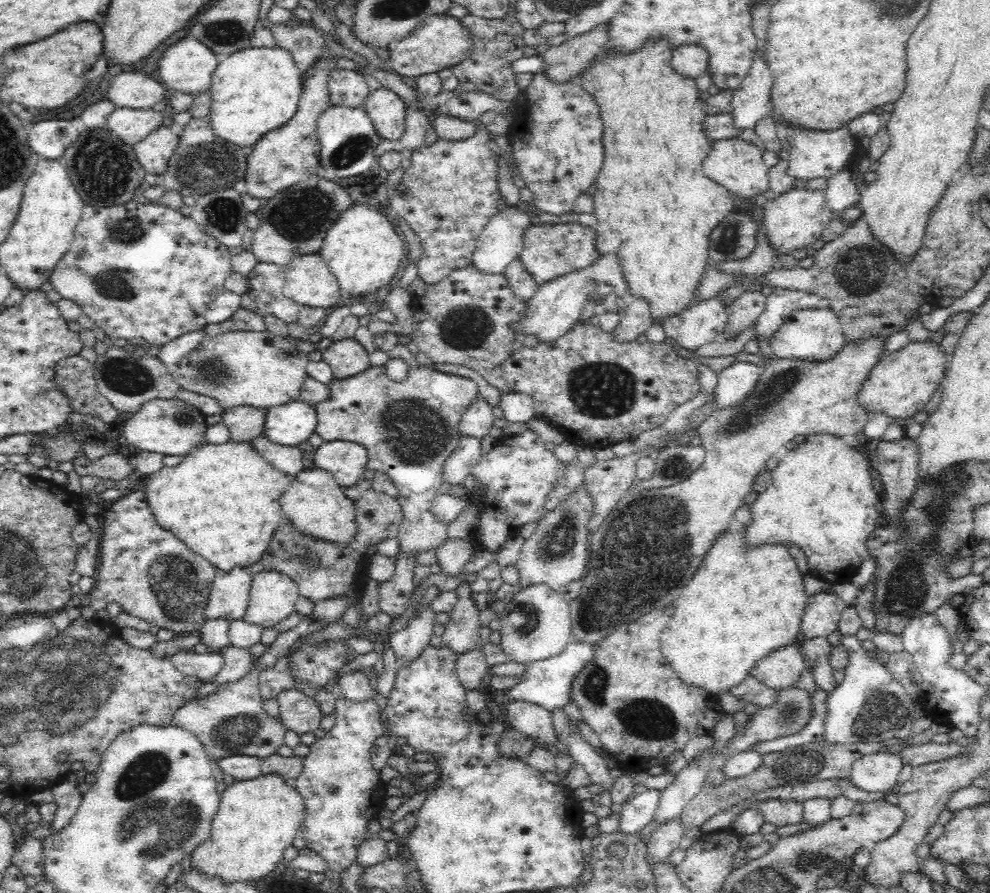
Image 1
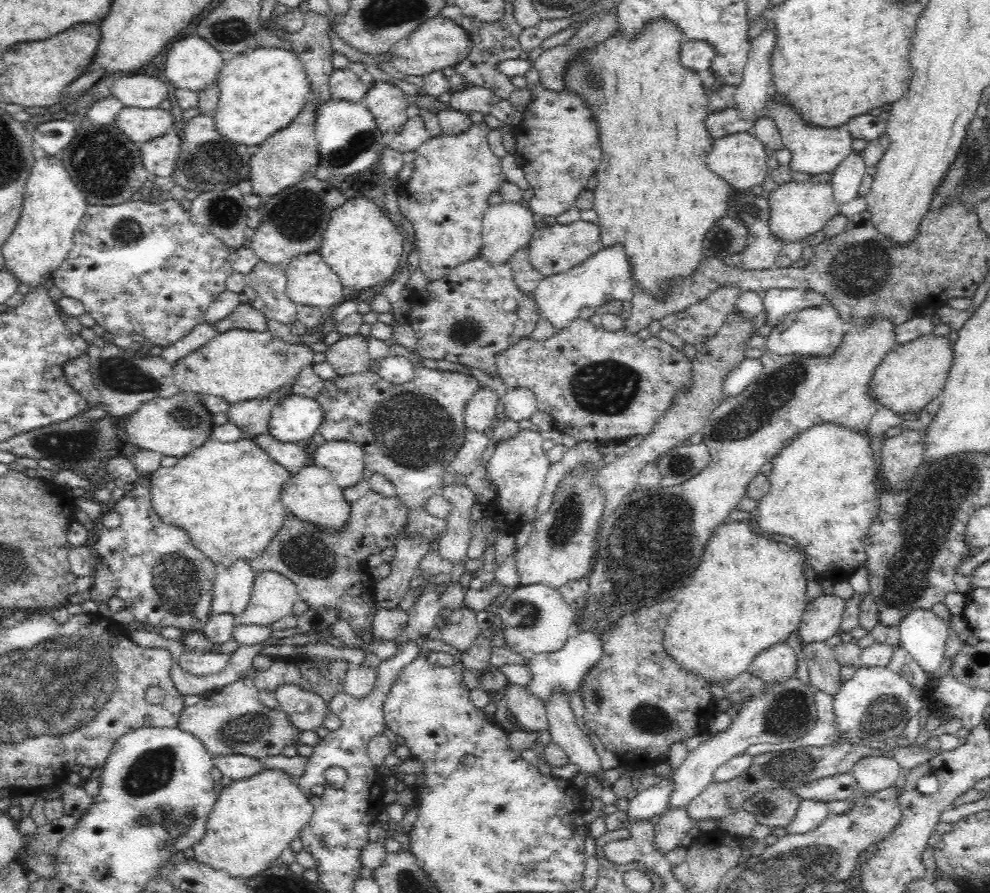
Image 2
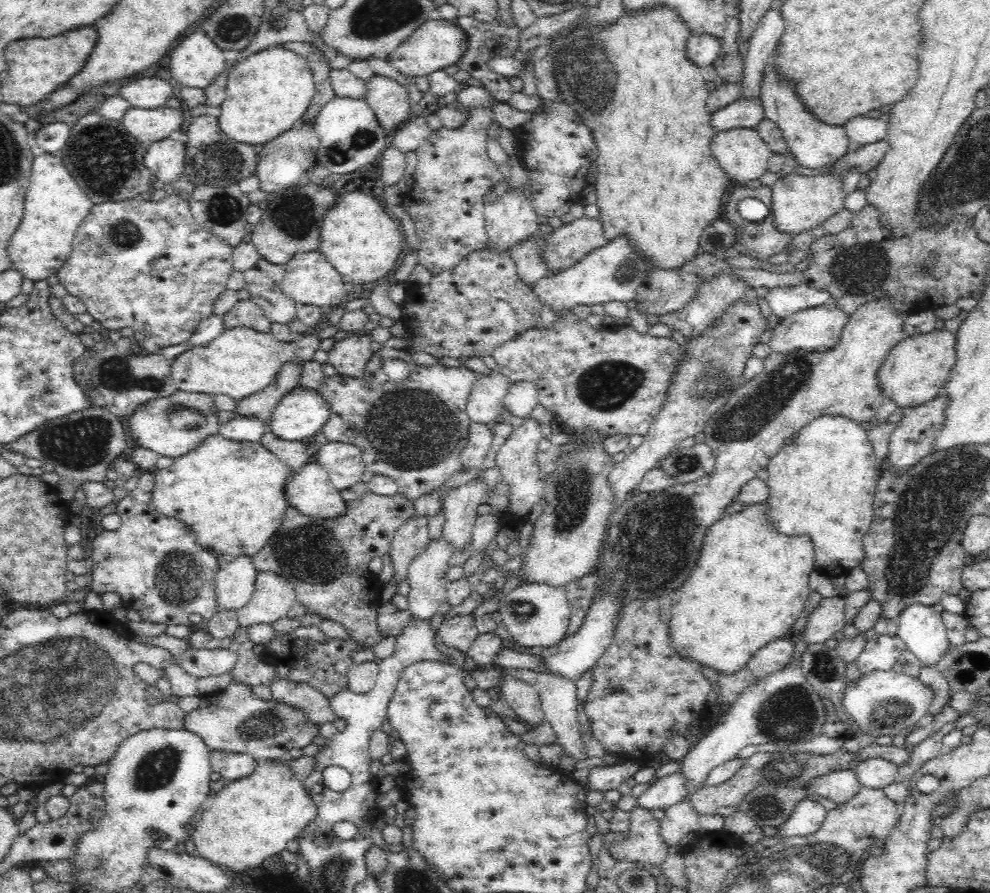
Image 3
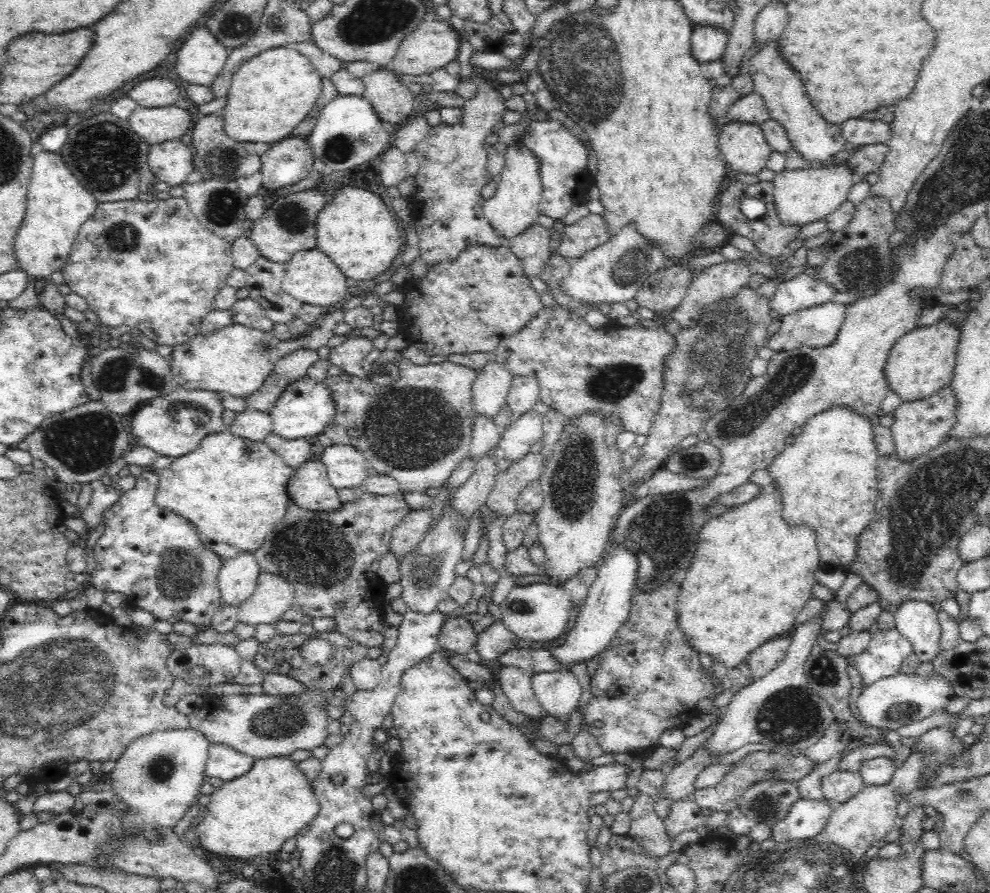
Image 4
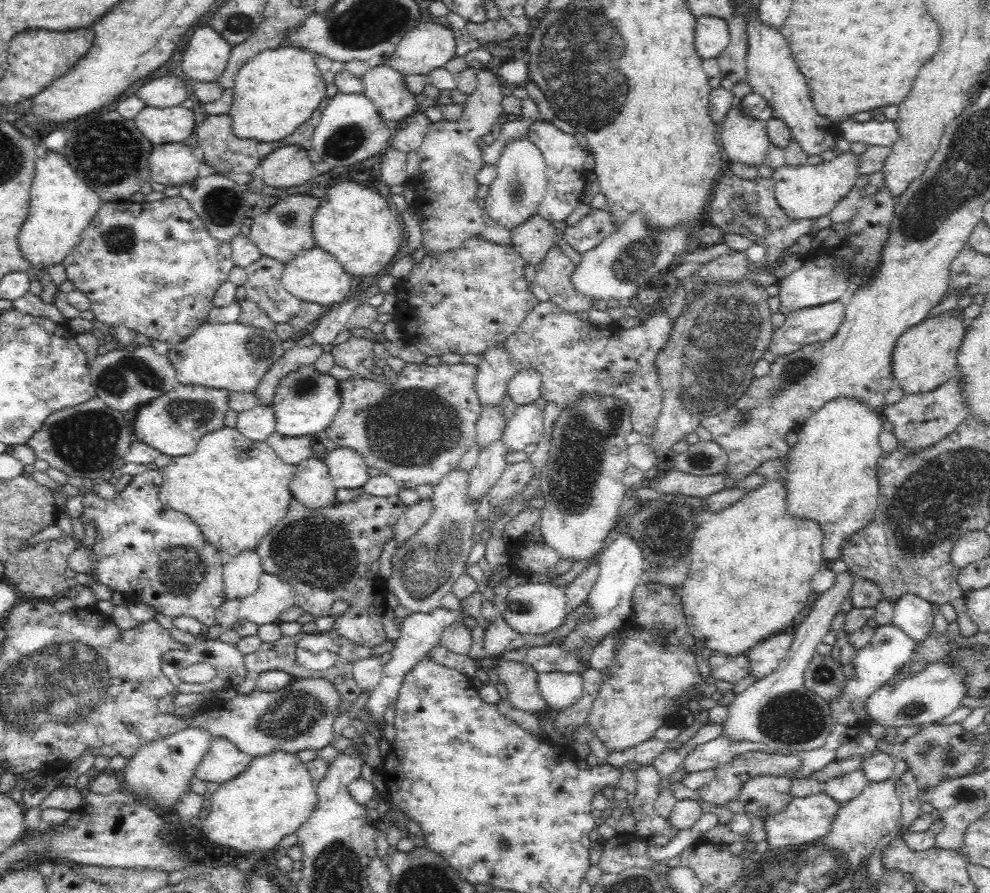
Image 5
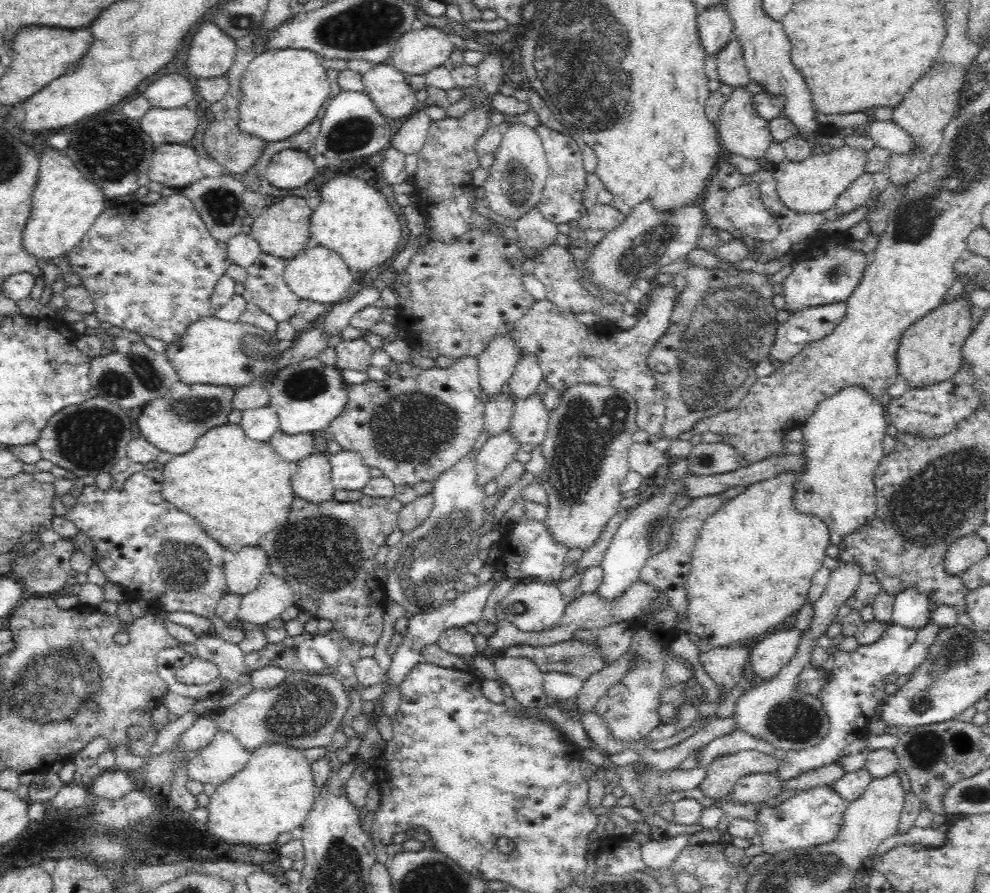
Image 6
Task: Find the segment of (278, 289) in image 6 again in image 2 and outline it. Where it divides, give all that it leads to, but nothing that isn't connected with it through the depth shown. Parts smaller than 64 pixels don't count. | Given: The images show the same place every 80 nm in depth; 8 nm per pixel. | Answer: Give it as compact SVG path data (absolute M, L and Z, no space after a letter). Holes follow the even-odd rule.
M259 260L245 277L247 285L244 292L249 303L268 320L287 325L297 321L297 304L285 293L285 266Z

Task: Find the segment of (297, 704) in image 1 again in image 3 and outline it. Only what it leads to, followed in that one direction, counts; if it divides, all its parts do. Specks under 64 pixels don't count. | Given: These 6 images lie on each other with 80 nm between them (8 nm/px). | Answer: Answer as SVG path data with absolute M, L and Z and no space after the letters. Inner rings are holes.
M273 679L270 682L272 699L291 704L294 708L303 708L307 718L314 724L336 721L338 716L331 709L329 698L310 686L288 679Z

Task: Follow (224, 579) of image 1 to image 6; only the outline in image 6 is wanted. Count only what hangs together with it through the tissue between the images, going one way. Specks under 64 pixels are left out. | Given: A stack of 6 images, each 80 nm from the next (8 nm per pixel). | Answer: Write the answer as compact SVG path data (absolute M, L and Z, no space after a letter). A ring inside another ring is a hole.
M262 547L242 548L223 566L228 586L227 592L242 597L253 592L269 566L270 559Z

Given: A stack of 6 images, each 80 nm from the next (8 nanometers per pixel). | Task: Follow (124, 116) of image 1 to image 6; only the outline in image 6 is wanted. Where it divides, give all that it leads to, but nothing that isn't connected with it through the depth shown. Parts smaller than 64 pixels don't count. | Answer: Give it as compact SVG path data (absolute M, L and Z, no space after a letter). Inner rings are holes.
M152 107L141 119L146 132L157 149L165 144L188 144L197 134L199 117L187 107L164 109Z

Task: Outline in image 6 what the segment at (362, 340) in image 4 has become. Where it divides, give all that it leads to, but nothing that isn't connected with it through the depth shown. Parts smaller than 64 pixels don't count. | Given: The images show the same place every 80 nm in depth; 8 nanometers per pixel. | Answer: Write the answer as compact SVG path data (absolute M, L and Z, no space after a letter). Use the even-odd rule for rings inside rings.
M343 340L335 346L337 360L335 366L340 370L366 372L371 364L373 350L365 340Z

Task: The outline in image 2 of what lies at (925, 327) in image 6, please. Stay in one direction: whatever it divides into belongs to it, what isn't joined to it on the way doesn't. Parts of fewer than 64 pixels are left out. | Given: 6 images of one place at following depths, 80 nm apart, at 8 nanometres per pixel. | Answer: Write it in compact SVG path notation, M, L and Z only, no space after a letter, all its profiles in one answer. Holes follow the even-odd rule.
M920 335L911 342L897 345L884 357L869 382L871 395L898 416L918 415L926 404L941 396L952 363L953 347L948 336Z

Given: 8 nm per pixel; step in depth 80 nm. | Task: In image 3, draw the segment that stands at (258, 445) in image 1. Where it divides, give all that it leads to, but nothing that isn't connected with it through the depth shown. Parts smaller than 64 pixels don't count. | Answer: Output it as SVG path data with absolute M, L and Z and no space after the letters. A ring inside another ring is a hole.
M268 430L259 443L263 444L263 447L267 448L269 452L278 456L280 460L284 461L293 472L310 463L308 450L300 440L282 440L271 430Z

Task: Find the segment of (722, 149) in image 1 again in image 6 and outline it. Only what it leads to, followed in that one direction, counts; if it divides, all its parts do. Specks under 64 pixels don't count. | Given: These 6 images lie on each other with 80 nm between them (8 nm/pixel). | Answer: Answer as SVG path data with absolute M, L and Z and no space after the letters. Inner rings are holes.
M736 87L732 94L726 96L719 122L715 125L723 152L734 152L734 154L740 154L740 156L752 158L752 160L765 156L773 142L769 122L758 115L754 96L756 95L749 92L747 88Z

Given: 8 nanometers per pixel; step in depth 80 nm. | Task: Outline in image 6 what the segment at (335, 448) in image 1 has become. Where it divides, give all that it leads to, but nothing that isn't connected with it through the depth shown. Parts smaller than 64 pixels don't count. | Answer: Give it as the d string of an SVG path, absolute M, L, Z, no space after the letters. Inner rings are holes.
M340 451L328 454L331 464L331 481L335 489L362 491L370 478L369 466L357 452Z

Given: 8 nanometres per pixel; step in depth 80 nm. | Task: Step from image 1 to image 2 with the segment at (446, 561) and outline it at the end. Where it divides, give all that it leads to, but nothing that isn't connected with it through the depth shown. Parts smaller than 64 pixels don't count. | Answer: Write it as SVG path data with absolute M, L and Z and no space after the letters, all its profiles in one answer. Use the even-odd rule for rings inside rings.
M468 485L441 487L439 493L450 502L450 512L446 516L446 532L443 532L438 553L457 567L464 564L471 544L472 507L477 495Z

